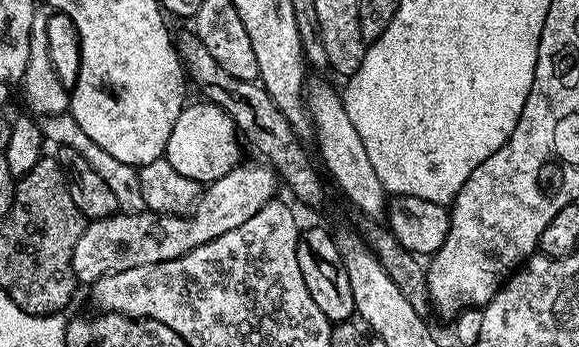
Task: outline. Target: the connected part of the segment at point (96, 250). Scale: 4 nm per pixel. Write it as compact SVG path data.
M242 163L227 171L202 192L197 204L188 215L171 213L122 213L111 217L90 220L85 226L79 243L75 243L73 275L81 283L92 283L103 275L115 271L131 271L131 267L147 267L151 263L163 263L187 255L195 247L243 227L259 207L278 196L279 177L268 164L248 165Z

